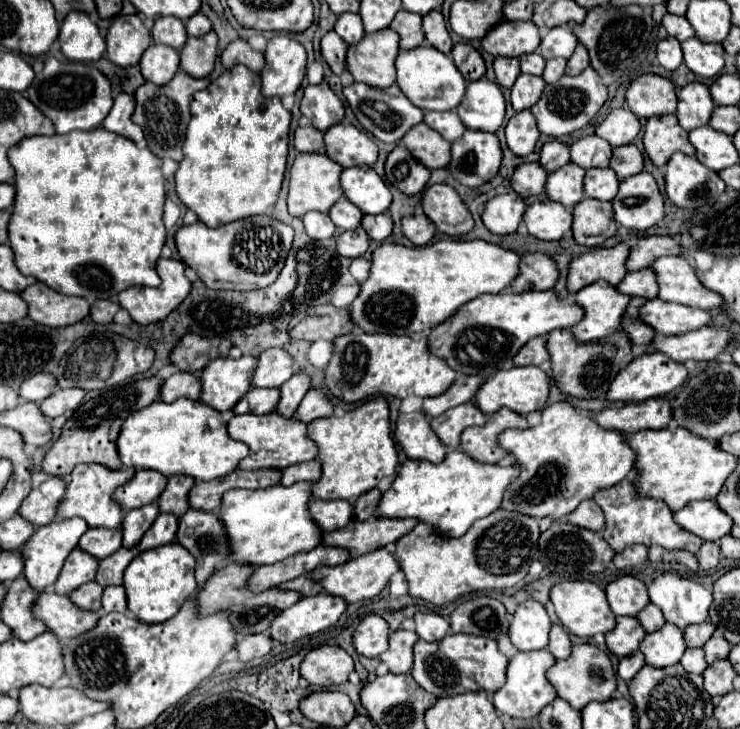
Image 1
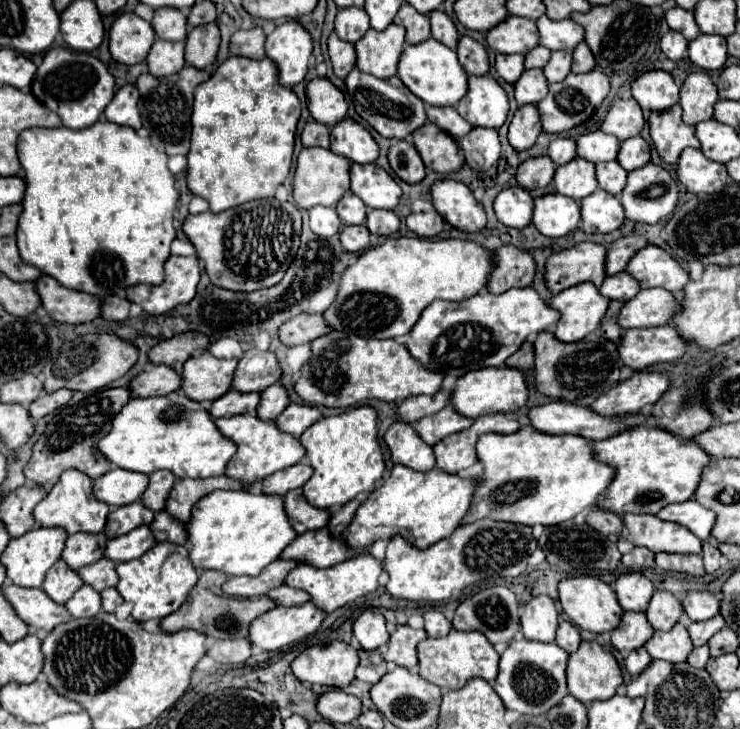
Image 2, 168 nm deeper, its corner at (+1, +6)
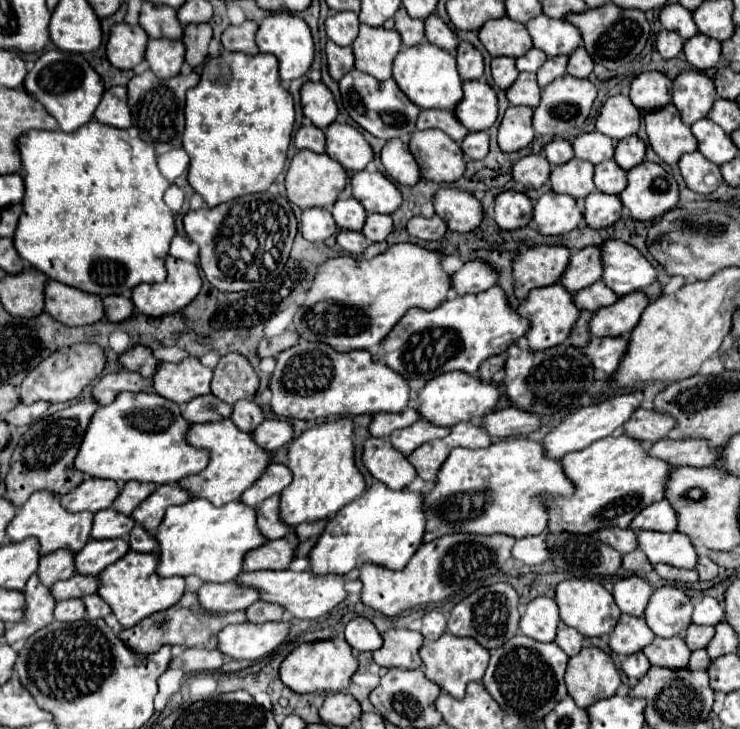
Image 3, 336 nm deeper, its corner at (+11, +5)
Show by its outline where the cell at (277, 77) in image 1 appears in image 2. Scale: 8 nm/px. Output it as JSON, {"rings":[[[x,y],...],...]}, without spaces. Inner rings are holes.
{"rings":[[[286,21],[278,25],[266,37],[266,57],[276,63],[278,81],[284,87],[294,87],[306,77],[310,55],[310,33],[296,21]]]}

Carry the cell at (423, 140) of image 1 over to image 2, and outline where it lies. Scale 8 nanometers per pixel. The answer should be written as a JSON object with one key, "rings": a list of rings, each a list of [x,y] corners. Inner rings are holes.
{"rings":[[[432,123],[416,129],[412,133],[412,143],[422,155],[424,165],[436,173],[452,173],[464,163],[458,143]]]}

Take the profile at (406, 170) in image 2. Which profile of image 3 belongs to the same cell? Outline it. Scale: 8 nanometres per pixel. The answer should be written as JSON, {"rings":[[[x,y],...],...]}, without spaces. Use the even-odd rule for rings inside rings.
{"rings":[[[398,138],[386,142],[382,150],[382,164],[390,178],[398,184],[414,186],[420,180],[420,170],[412,152],[408,150],[408,144]]]}

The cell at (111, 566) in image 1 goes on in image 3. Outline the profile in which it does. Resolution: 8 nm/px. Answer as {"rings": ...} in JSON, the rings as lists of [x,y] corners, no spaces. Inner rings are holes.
{"rings":[[[72,576],[68,580],[56,582],[50,588],[50,594],[56,602],[60,600],[68,600],[68,598],[82,598],[86,594],[94,594],[96,592],[96,578],[94,576]]]}

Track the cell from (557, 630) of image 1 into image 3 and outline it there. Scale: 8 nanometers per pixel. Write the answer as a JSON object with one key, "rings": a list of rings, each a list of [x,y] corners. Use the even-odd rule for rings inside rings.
{"rings":[[[560,622],[558,634],[556,634],[556,644],[558,644],[568,656],[576,656],[576,654],[582,650],[582,646],[584,646],[584,636],[582,636],[578,630],[574,630],[574,628],[566,626],[564,622]]]}

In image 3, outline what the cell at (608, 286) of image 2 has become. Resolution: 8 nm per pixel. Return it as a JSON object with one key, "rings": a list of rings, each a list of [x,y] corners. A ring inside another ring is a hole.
{"rings":[[[598,280],[596,284],[586,286],[584,290],[578,290],[574,294],[576,306],[580,310],[588,310],[588,312],[596,312],[598,308],[608,306],[608,304],[614,304],[616,300],[618,300],[618,296],[612,294],[612,290],[602,280]]]}

